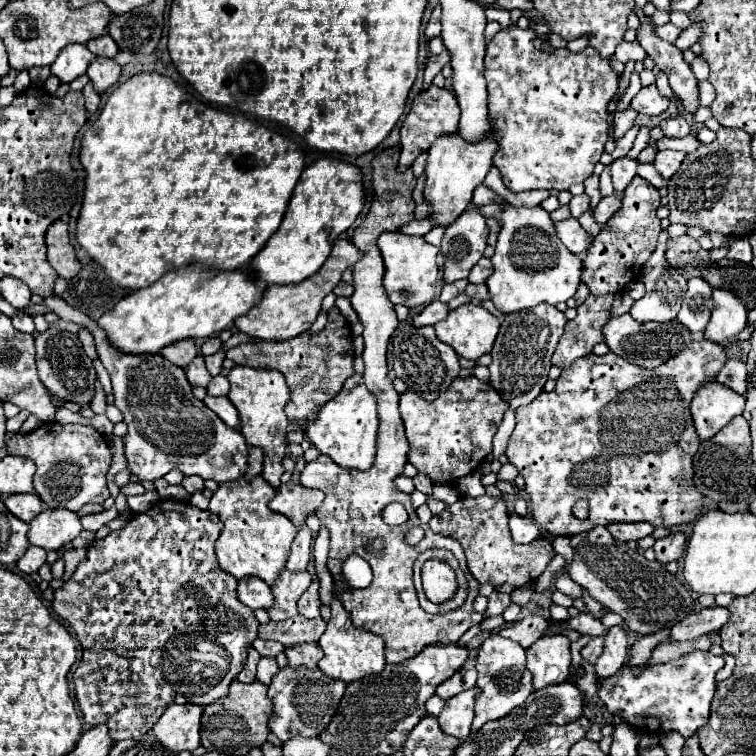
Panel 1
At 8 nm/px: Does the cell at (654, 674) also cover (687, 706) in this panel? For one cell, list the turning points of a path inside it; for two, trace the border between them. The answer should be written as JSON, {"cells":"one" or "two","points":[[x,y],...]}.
{"cells":"one","points":[[685,701]]}

